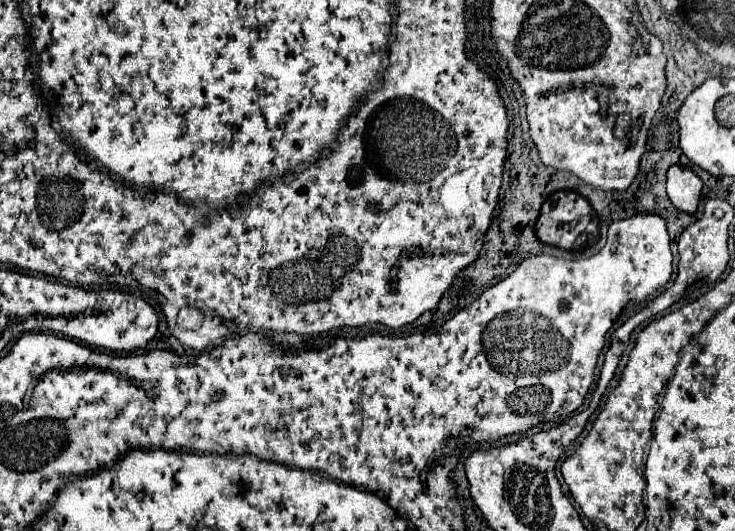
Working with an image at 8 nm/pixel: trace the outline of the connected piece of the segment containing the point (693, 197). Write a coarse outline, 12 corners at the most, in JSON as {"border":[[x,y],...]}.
{"border":[[682,165],[668,169],[676,209],[696,213],[702,179]]}

